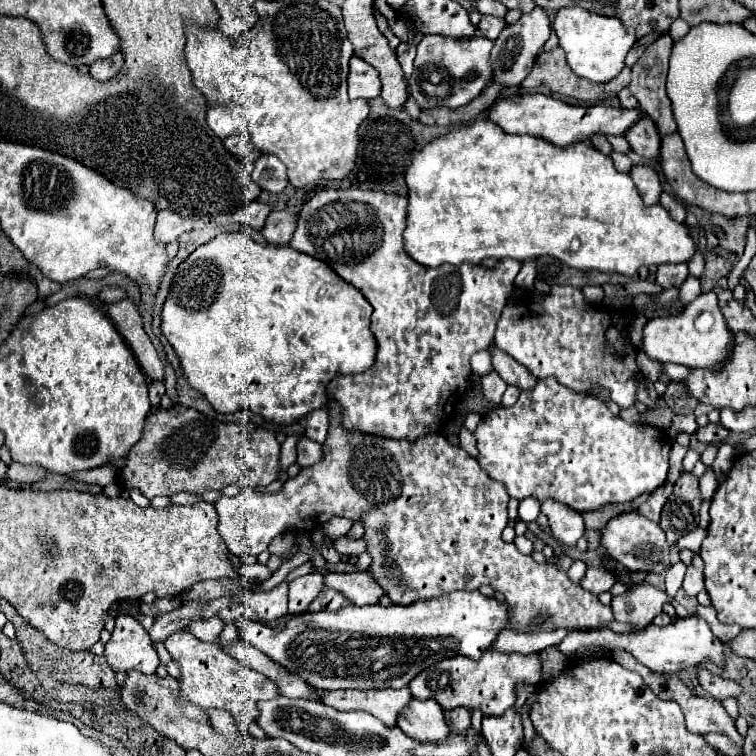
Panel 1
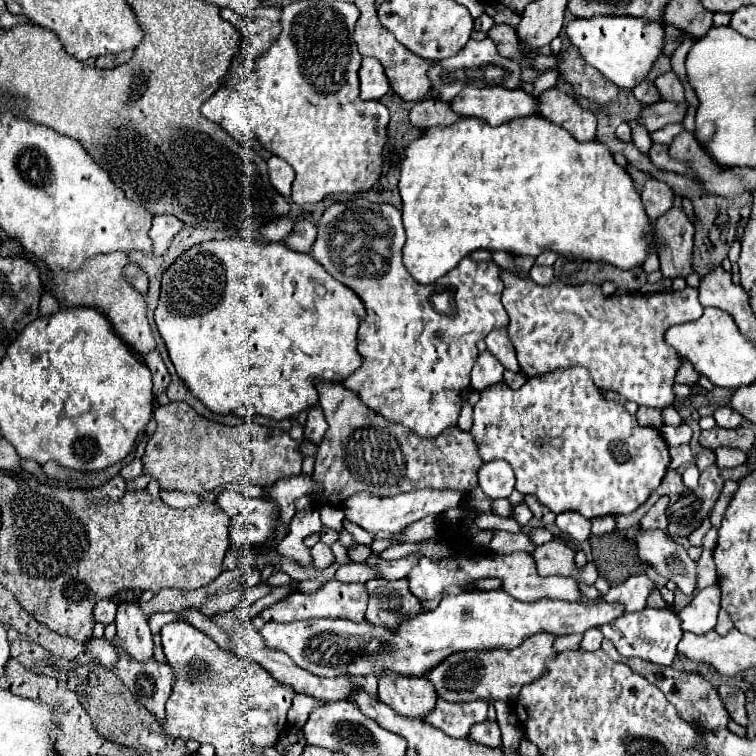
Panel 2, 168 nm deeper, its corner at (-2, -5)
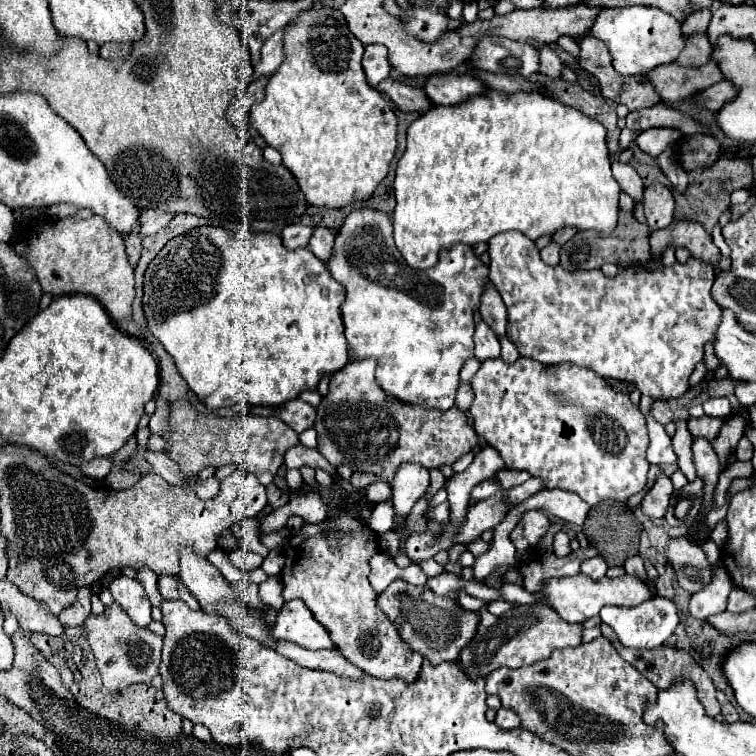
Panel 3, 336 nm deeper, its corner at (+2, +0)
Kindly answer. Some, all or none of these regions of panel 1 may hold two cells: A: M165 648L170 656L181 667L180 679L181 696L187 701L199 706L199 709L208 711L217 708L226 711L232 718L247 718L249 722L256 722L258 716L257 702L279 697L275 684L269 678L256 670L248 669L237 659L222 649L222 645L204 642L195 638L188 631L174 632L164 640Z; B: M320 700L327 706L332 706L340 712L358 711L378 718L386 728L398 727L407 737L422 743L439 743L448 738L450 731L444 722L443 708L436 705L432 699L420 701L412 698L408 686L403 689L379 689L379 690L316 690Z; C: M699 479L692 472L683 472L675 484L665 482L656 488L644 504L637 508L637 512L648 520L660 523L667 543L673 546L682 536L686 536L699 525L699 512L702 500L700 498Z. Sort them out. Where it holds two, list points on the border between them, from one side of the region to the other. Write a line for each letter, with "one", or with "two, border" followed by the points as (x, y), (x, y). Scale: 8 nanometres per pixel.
A: one
B: two, border (412, 698), (409, 706), (397, 719), (398, 726)
C: two, border (674, 484), (670, 496), (662, 505), (659, 514), (660, 522)

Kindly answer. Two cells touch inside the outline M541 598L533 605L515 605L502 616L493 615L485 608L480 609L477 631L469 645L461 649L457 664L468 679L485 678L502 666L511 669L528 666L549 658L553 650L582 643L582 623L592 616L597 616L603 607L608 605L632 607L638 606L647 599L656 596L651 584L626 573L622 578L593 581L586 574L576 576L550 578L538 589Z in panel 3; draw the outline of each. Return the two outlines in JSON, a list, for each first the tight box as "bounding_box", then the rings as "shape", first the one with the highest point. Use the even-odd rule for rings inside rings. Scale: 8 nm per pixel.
[{"bounding_box":[533,573,656,624],"shape":[[[578,573],[576,576],[562,578],[550,578],[543,582],[538,589],[541,598],[537,598],[533,605],[546,604],[556,614],[569,624],[582,624],[588,618],[597,616],[603,607],[608,605],[632,607],[638,606],[647,599],[656,596],[651,584],[642,582],[639,578],[626,573],[622,578],[609,579],[603,577],[601,580],[593,581],[586,574]]]},{"bounding_box":[456,604,584,680],"shape":[[[546,604],[515,605],[502,616],[493,615],[485,608],[477,613],[480,619],[475,636],[469,645],[461,649],[456,660],[470,680],[484,679],[502,666],[511,669],[528,666],[549,658],[553,650],[580,646],[582,643],[584,626],[565,622]]]}]

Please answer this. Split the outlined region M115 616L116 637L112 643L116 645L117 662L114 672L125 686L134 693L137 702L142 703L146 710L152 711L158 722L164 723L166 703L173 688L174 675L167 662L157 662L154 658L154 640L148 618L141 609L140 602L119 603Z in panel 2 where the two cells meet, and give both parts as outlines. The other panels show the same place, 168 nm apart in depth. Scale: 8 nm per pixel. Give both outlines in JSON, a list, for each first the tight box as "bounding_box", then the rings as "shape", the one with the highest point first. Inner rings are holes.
[{"bounding_box":[114,602,154,662],"shape":[[[122,602],[118,606],[114,621],[117,629],[117,645],[140,662],[154,657],[152,631],[140,602]]]},{"bounding_box":[112,637,174,723],"shape":[[[118,637],[112,639],[116,645],[117,662],[114,672],[125,686],[134,693],[137,702],[152,711],[158,722],[164,723],[166,703],[173,688],[174,675],[167,662],[157,662],[154,657],[145,662],[137,661],[128,651],[118,646]]]}]

